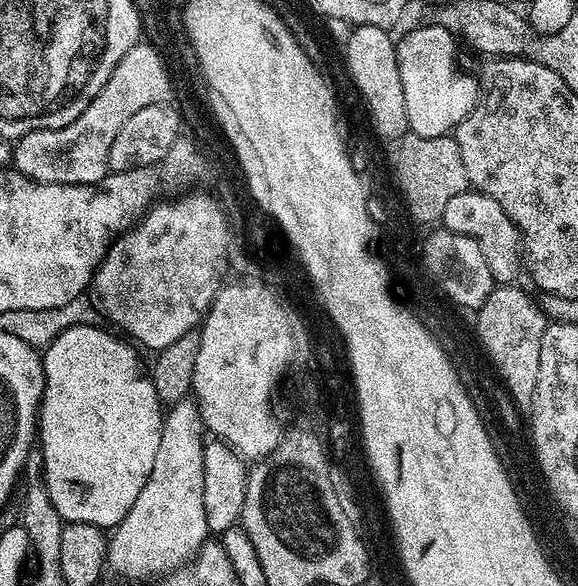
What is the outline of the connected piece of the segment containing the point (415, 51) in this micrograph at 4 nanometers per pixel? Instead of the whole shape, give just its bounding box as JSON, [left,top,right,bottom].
[396,27,479,137]

